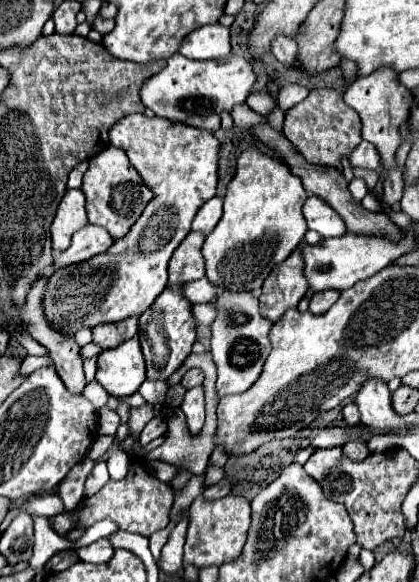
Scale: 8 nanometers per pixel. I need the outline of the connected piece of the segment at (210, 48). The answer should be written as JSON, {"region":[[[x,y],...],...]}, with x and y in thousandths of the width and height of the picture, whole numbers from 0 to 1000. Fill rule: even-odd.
{"region":[[[516,40],[468,50],[453,64],[439,67],[430,91],[449,101],[530,101],[554,91],[549,81],[549,50]]]}

